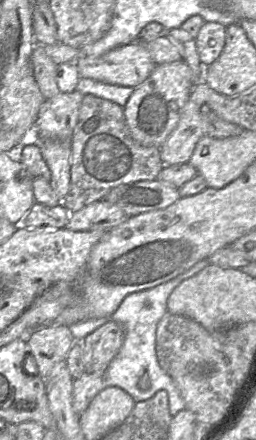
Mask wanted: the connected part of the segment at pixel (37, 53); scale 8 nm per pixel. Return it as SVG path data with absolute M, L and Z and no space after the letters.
M36 43L32 52L34 78L45 100L52 99L61 93L55 78L58 65L45 52L45 45Z

